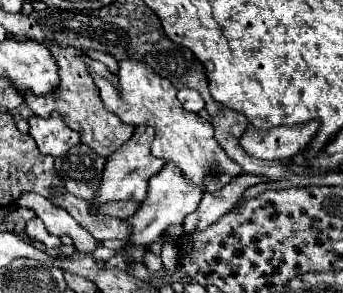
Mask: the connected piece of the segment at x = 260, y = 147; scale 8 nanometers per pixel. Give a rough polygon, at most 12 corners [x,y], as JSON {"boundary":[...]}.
{"boundary":[[249,127],[239,145],[255,159],[295,157],[317,133]]}

